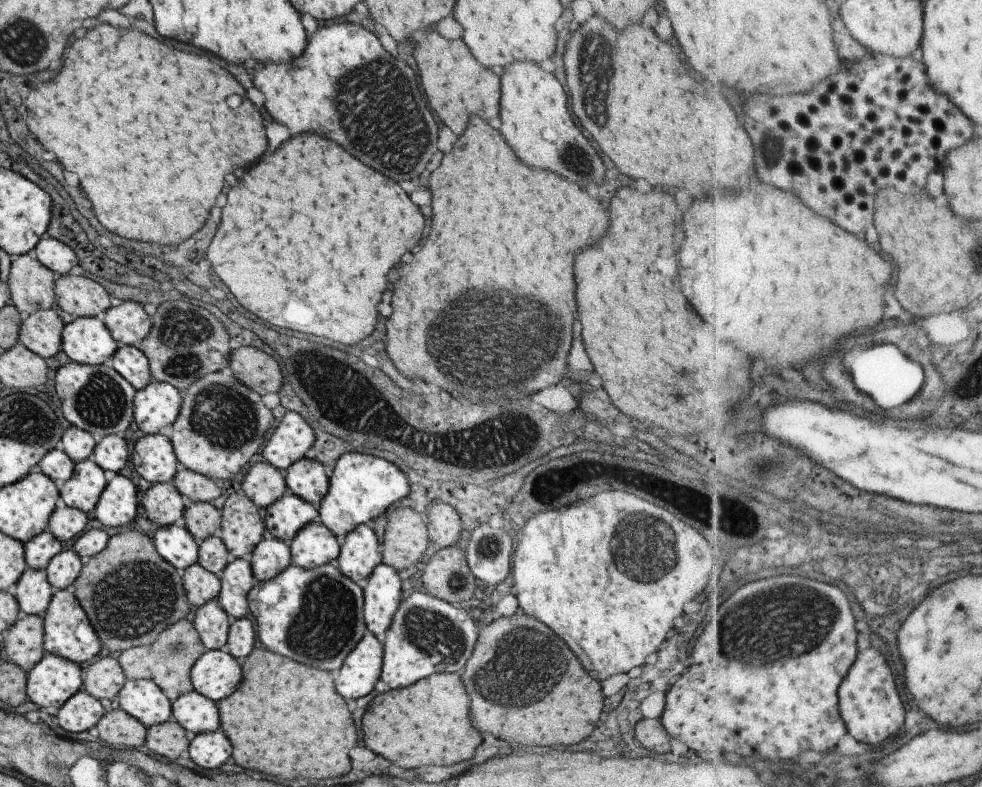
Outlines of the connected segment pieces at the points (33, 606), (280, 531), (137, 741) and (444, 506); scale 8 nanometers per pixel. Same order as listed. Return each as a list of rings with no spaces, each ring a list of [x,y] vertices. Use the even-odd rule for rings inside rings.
[[[46,569],[26,570],[16,582],[14,593],[21,615],[42,616],[50,605],[54,591],[47,580]]]
[[[286,492],[263,511],[267,532],[290,542],[307,524],[318,521],[319,510],[292,492]]]
[[[124,710],[106,712],[96,725],[101,743],[111,746],[138,748],[147,738],[147,728]]]
[[[437,502],[425,516],[429,540],[441,549],[453,547],[464,535],[460,515],[448,503]]]

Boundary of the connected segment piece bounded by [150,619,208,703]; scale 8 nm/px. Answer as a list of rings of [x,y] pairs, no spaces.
[[[182,619],[172,624],[172,626],[165,628],[158,640],[154,641],[154,646],[150,650],[154,650],[154,656],[158,660],[158,670],[154,672],[154,682],[172,703],[179,696],[193,691],[190,676],[192,665],[208,649],[201,641],[192,621]]]

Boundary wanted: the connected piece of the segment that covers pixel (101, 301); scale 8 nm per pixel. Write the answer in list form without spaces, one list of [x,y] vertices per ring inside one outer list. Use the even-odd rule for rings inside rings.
[[[62,275],[55,282],[59,307],[78,317],[101,317],[110,307],[110,294],[89,277]]]

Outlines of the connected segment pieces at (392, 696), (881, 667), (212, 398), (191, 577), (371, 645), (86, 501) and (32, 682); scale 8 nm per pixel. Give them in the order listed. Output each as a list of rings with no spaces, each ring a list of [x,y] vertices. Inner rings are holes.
[[[436,673],[410,688],[400,689],[400,692],[392,690],[384,692],[382,698],[378,694],[372,700],[372,704],[367,706],[366,720],[363,719],[362,723],[366,748],[388,758],[390,762],[402,768],[456,764],[472,758],[476,748],[487,740],[487,736],[470,724],[470,698],[458,674]],[[384,716],[390,718],[390,722],[384,722]],[[378,740],[382,740],[384,746],[388,746],[392,752],[380,752]]]
[[[870,647],[859,652],[856,668],[852,668],[852,672],[848,674],[848,680],[840,690],[840,698],[842,716],[848,724],[848,730],[860,742],[876,746],[905,728],[906,706],[896,684],[896,674],[890,668],[886,656],[876,648]]]
[[[221,370],[196,380],[191,387],[187,388],[187,391],[178,418],[171,427],[160,433],[166,434],[171,440],[173,451],[181,467],[203,474],[214,481],[228,482],[250,462],[250,458],[260,449],[262,436],[272,424],[272,411],[264,405],[261,394],[240,380],[236,380],[232,374],[226,374]]]
[[[198,563],[185,569],[182,575],[183,587],[190,605],[204,606],[216,599],[221,591],[219,576],[212,574]]]
[[[374,633],[364,634],[338,669],[338,694],[342,694],[346,700],[358,700],[370,694],[374,684],[381,678],[383,656],[382,640]]]
[[[89,458],[74,464],[74,472],[59,491],[59,497],[66,506],[87,515],[96,508],[106,484],[104,471]]]
[[[45,656],[27,673],[27,699],[42,708],[58,708],[83,687],[84,670],[60,656]]]

